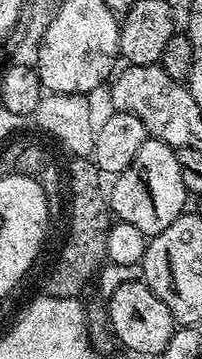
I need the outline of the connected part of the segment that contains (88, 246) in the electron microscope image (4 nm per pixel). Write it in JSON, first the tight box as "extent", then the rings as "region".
{"extent":[45,158,112,300],"region":[[[74,158],[70,164],[70,188],[74,191],[74,209],[70,212],[70,241],[62,248],[62,257],[54,268],[54,273],[46,280],[45,295],[73,300],[81,297],[86,283],[97,277],[99,268],[107,263],[106,247],[112,223],[112,209],[107,193],[102,192],[102,180],[93,163]]]}

